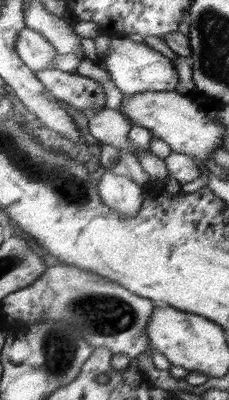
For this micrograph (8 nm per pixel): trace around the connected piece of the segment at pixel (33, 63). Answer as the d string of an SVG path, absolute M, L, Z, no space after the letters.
M25 27L16 40L16 52L22 62L34 72L52 69L58 55L54 45L40 32Z

